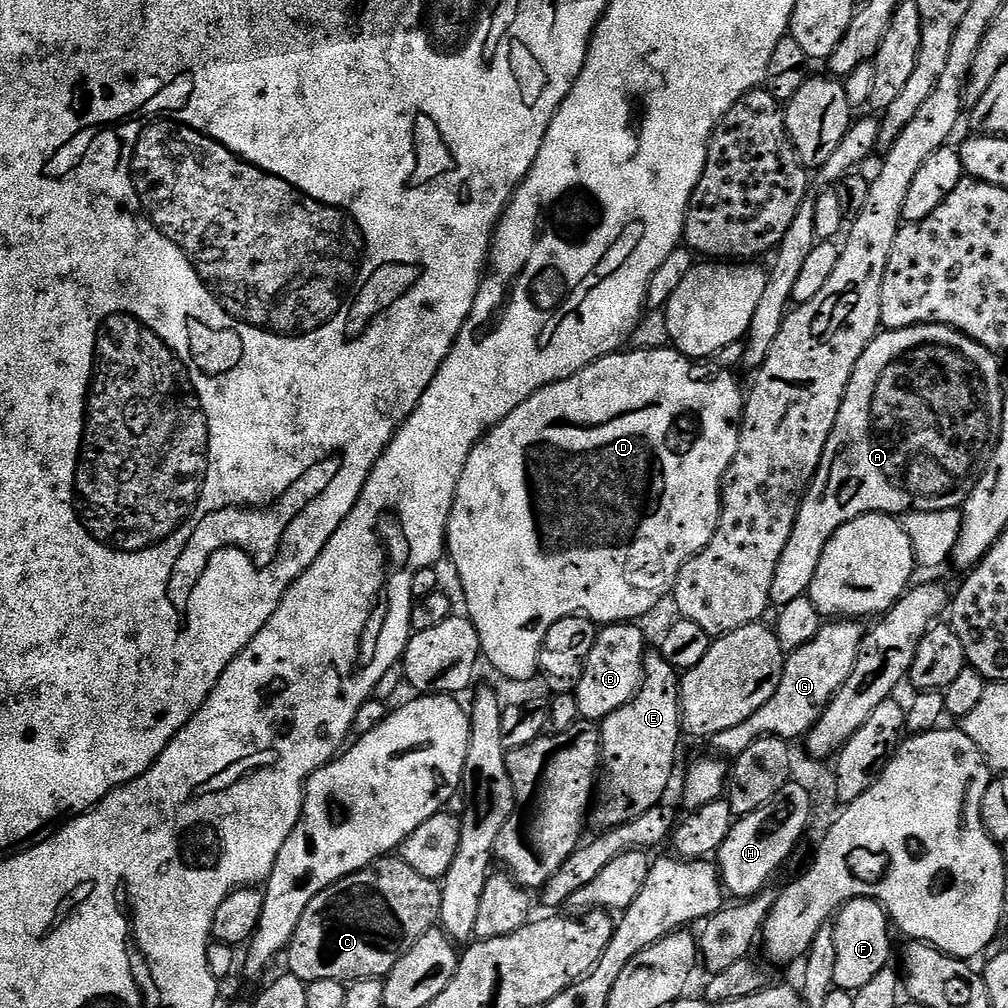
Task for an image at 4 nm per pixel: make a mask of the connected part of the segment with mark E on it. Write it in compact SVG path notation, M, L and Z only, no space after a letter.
M652 650L644 657L644 679L640 682L640 689L636 696L626 706L614 710L599 725L600 730L600 762L602 775L598 780L598 791L594 796L594 803L590 809L590 824L596 830L617 828L634 818L638 814L646 814L656 804L665 799L664 791L672 780L672 767L676 764L676 747L680 744L682 729L680 726L680 676L677 669L662 658L659 651Z

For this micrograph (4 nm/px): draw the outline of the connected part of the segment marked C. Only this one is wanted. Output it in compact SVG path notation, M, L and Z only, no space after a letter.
M399 855L381 856L309 902L286 949L287 971L305 984L322 978L345 982L383 978L418 938L439 925L441 906L437 881L418 874Z

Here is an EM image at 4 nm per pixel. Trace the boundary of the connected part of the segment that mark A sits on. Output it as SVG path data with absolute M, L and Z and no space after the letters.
M915 324L909 328L889 328L877 332L876 337L870 342L870 346L866 346L866 350L862 350L862 358L858 358L858 362L854 366L854 374L846 386L846 394L842 398L842 406L838 410L838 418L834 422L834 430L826 442L826 450L822 454L822 462L814 474L812 483L808 486L808 491L804 493L804 500L801 502L800 509L798 510L798 518L794 522L794 530L790 530L790 542L786 542L786 550L782 550L782 558L778 558L778 566L774 570L774 582L772 583L771 603L773 605L779 606L786 602L794 602L794 598L808 595L808 587L814 582L814 574L818 574L818 562L822 558L822 550L826 550L826 542L830 542L832 535L842 526L846 526L846 522L850 522L859 516L865 516L868 512L903 514L905 512L925 512L926 510L950 510L951 508L960 508L963 506L966 498L970 494L970 490L974 490L974 486L980 480L980 475L986 470L986 466L998 446L998 434L1002 430L1002 402L1006 398L1006 392L1004 392L1004 376L1000 373L1000 360L1001 357L997 353L986 350L986 346L974 342L970 337L962 335L958 330L954 330L945 324Z

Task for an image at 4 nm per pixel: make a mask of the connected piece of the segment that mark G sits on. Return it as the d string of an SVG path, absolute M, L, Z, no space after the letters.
M852 618L833 619L831 622L825 623L818 630L818 634L814 634L814 638L810 642L806 642L806 646L787 653L782 670L782 682L778 682L778 690L770 698L770 702L766 702L766 706L758 706L758 710L754 714L750 714L750 718L746 718L746 722L738 722L738 726L730 726L730 730L722 730L717 736L711 737L710 744L716 751L713 753L724 758L737 758L760 737L776 737L787 742L794 742L799 736L800 739L807 737L808 731L816 725L818 718L828 707L832 695L844 685L846 678L850 678L850 674L854 670L856 659L860 653L860 643L863 642L866 631L865 625L860 624L863 623Z

